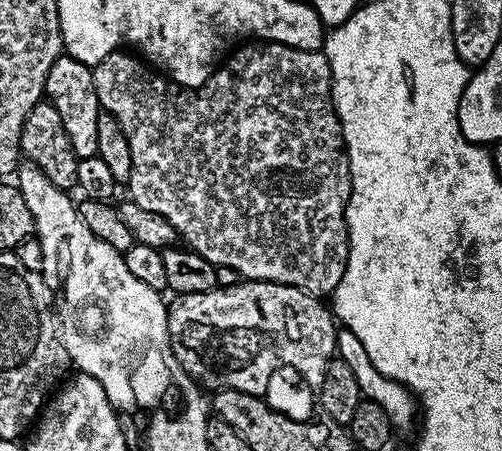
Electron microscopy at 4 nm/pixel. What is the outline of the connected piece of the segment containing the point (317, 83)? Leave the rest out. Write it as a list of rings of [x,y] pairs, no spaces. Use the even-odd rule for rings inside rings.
[[[254,40],[249,44],[239,45],[219,65],[205,86],[197,88],[179,86],[178,83],[167,80],[161,73],[155,72],[145,61],[137,62],[133,56],[135,57],[130,52],[115,52],[93,67],[99,107],[112,115],[120,128],[124,128],[124,136],[128,136],[128,148],[132,148],[132,172],[128,183],[132,201],[140,204],[140,208],[169,222],[177,233],[179,230],[183,238],[181,241],[189,249],[204,256],[204,260],[211,262],[215,268],[223,271],[235,270],[238,276],[252,282],[279,282],[315,296],[333,295],[334,289],[344,276],[350,251],[350,233],[346,231],[346,205],[350,199],[350,161],[342,140],[342,121],[334,111],[336,96],[332,92],[332,70],[325,53],[322,50],[292,48],[279,42]]]

